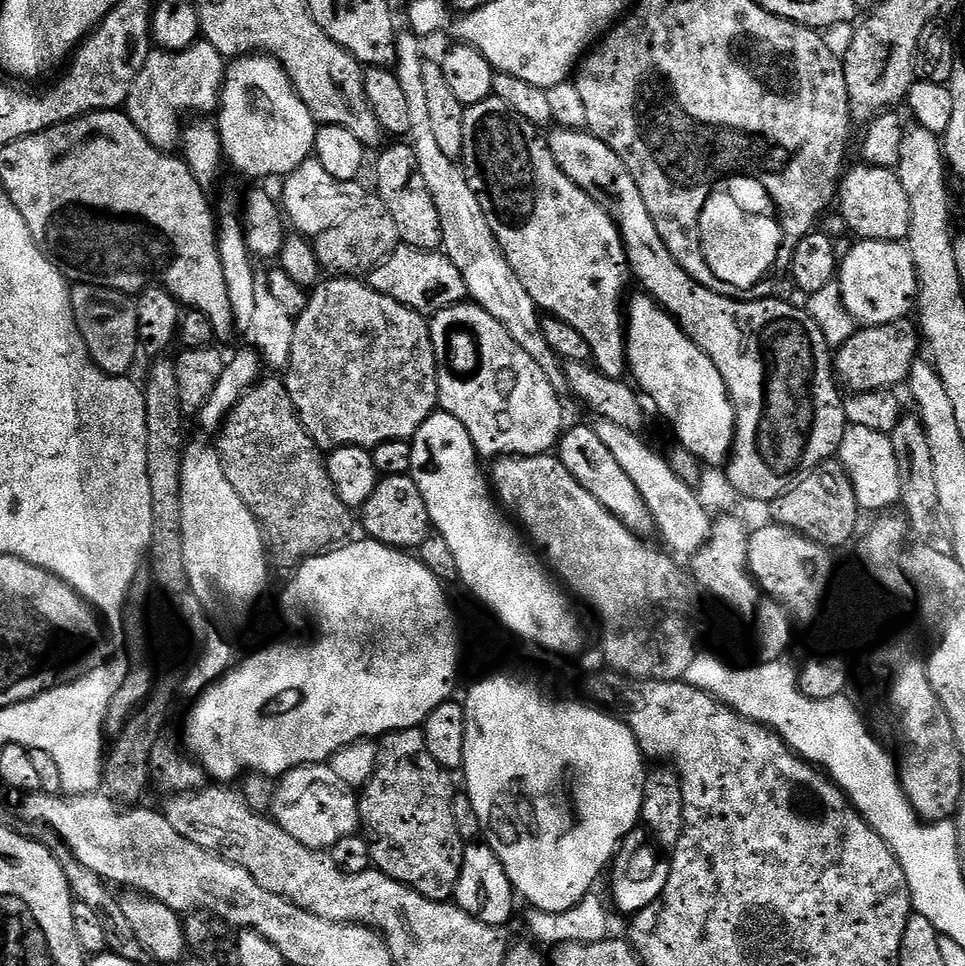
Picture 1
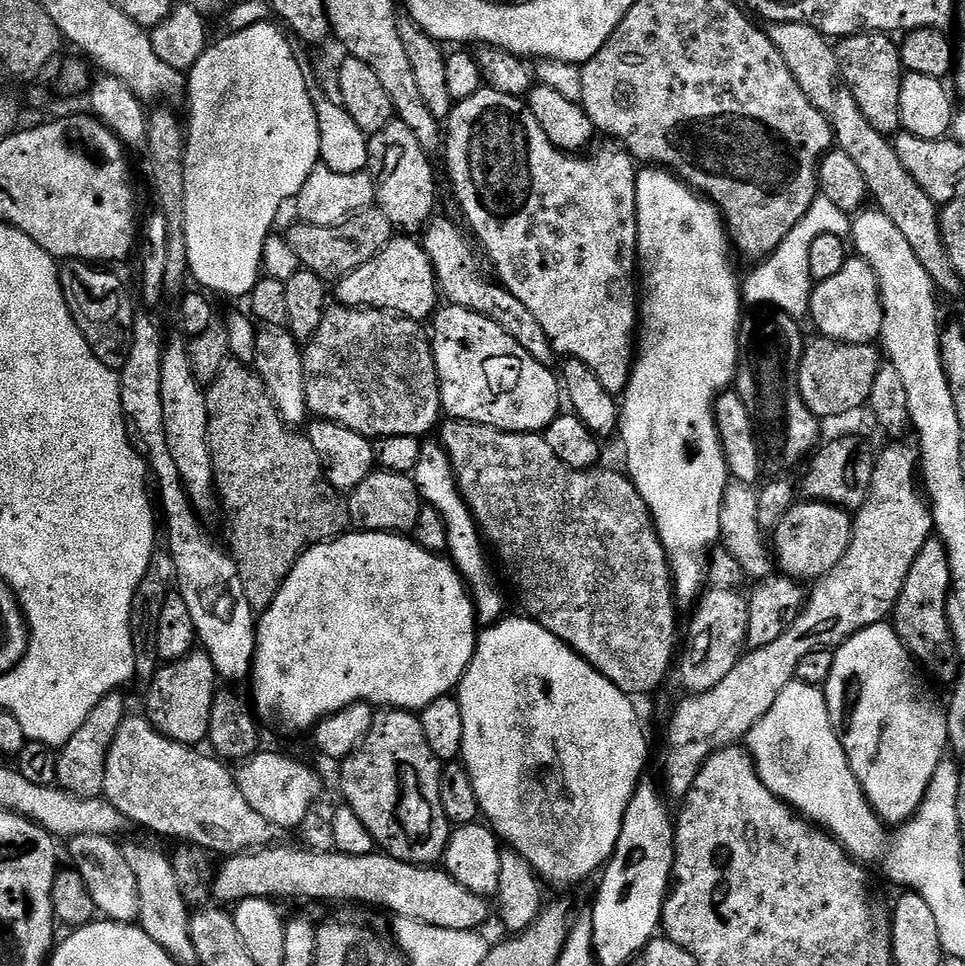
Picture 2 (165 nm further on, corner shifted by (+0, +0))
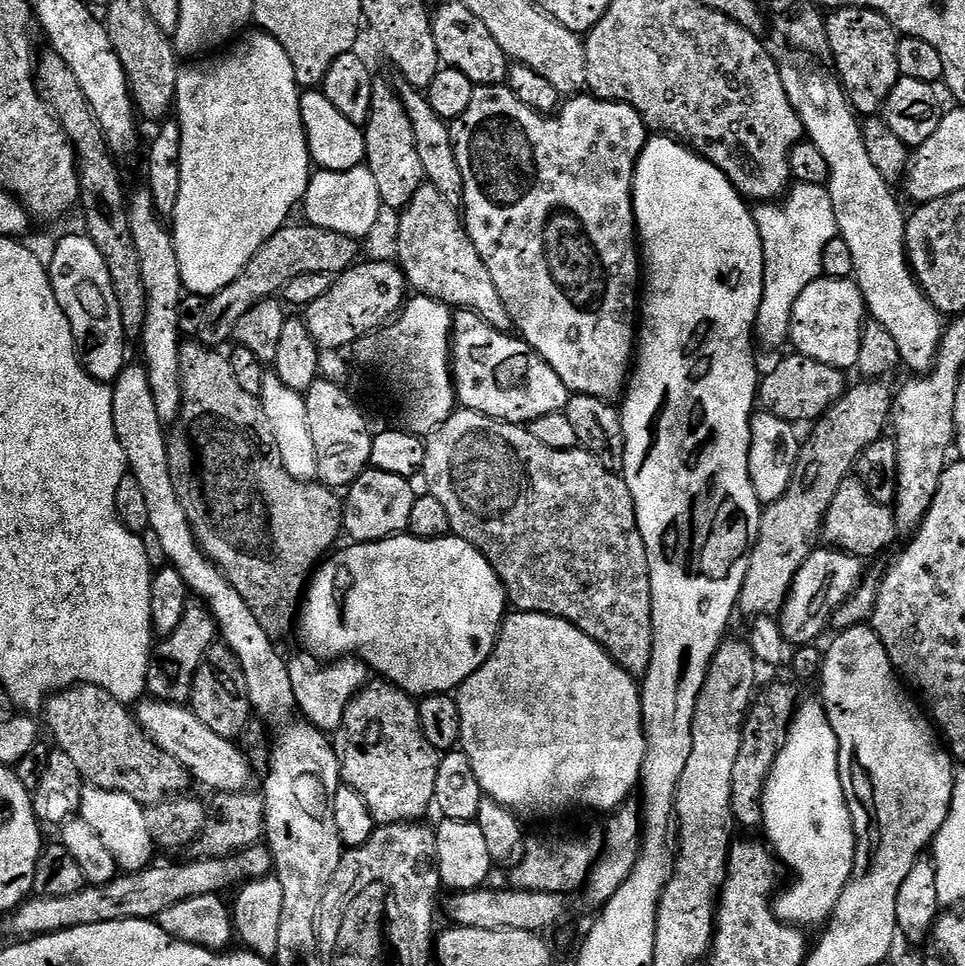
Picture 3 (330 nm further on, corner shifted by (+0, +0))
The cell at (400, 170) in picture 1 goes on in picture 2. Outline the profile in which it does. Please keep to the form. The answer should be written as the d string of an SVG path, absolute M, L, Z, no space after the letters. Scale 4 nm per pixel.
M393 119L378 134L368 141L368 167L366 169L374 182L375 207L392 223L400 234L423 233L436 211L436 174L432 170L429 153L414 138L402 121Z

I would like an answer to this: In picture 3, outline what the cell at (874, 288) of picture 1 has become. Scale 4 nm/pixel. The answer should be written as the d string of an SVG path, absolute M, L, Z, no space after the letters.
M821 278L810 282L798 302L794 302L794 314L790 322L790 344L799 355L814 358L826 366L841 370L855 369L858 362L858 346L862 346L862 330L866 323L864 295L855 279L830 280Z

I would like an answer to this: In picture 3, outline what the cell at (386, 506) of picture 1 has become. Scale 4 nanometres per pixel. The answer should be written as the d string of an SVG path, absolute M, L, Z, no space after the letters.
M367 467L364 473L348 485L344 501L344 532L349 541L369 544L408 532L410 510L414 510L417 489L412 489L413 481L407 476L386 474L386 470Z

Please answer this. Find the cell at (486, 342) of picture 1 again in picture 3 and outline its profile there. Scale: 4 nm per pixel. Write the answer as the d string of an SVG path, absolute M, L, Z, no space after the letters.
M457 311L452 326L450 363L454 377L457 401L469 412L480 412L495 420L505 420L508 424L527 426L546 414L563 412L568 407L569 391L550 370L550 366L522 338L491 328L482 317L471 311Z

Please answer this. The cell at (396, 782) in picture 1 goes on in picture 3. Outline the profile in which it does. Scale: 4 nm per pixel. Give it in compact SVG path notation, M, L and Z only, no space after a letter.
M380 678L373 679L365 684L360 689L360 693L352 699L350 706L346 706L346 714L342 718L342 726L334 733L334 747L338 754L338 762L340 763L341 781L358 794L362 794L362 802L366 802L366 806L370 810L370 814L376 819L377 825L406 824L409 822L420 822L425 819L423 816L427 814L428 808L430 812L430 809L433 807L434 778L440 765L441 753L437 752L434 746L430 746L430 742L426 742L426 734L422 734L422 730L420 729L420 709L417 701L409 696L408 693Z

